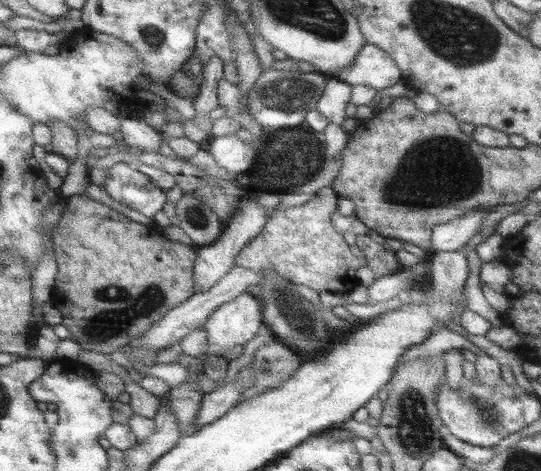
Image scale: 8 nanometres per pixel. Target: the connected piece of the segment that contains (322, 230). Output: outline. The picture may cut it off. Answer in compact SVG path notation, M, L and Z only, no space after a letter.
M325 187L319 191L316 198L312 198L310 202L306 202L302 206L278 209L270 217L267 226L264 228L264 232L262 232L263 234L260 234L260 236L251 241L238 254L238 257L235 258L236 265L254 271L276 269L284 278L288 278L288 280L292 280L296 284L303 284L318 293L324 291L344 293L354 288L354 286L360 285L360 280L355 278L358 276L358 268L363 266L362 262L360 262L360 258L357 260L356 256L354 256L352 246L346 244L344 234L336 230L332 222L332 215L337 211L340 197L333 187Z

